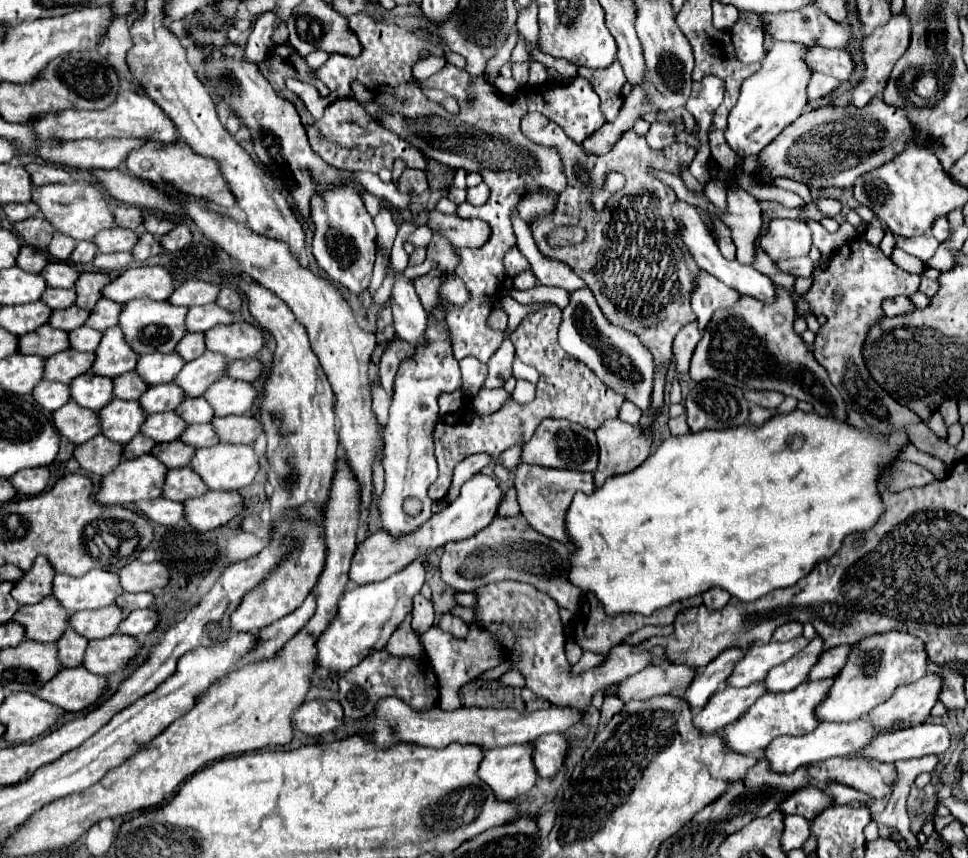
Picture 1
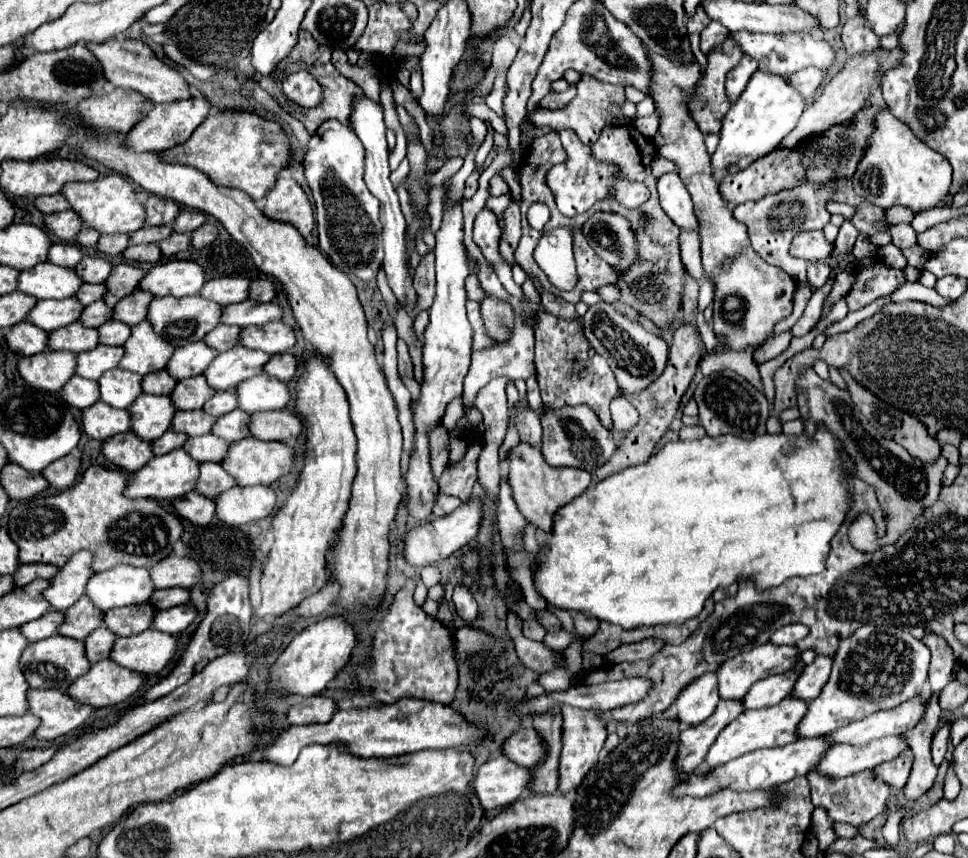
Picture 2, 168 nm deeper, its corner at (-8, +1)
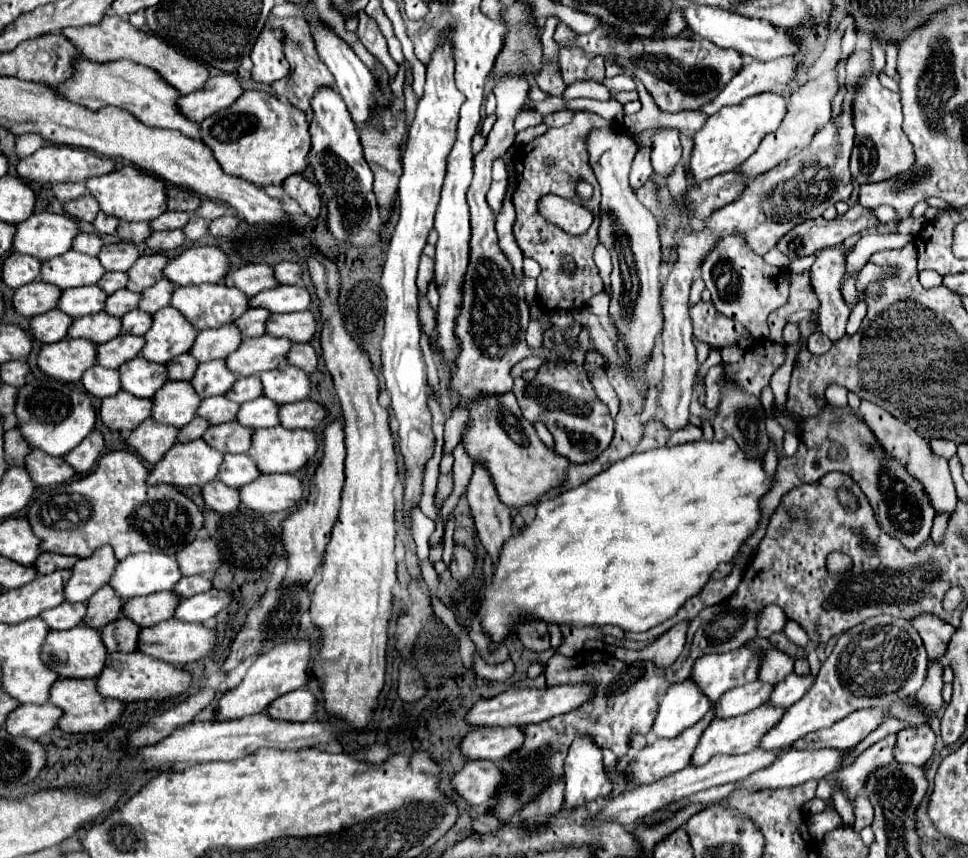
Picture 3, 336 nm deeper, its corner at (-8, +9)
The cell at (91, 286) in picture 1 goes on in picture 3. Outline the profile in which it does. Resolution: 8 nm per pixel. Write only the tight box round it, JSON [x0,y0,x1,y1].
[126,253,168,293]

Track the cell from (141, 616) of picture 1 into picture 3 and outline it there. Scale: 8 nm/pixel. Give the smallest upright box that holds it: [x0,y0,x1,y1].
[176,589,232,621]

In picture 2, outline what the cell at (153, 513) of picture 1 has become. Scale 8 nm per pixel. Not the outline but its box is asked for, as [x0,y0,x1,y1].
[172,491,214,525]

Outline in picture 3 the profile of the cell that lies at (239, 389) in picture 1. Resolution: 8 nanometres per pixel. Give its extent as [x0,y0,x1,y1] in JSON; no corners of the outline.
[260,365,310,403]

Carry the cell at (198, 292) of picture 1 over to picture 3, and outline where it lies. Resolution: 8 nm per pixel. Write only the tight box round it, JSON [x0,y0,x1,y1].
[226,263,280,297]

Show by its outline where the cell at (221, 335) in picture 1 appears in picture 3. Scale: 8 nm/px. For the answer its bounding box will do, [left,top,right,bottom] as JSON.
[266,311,316,343]

